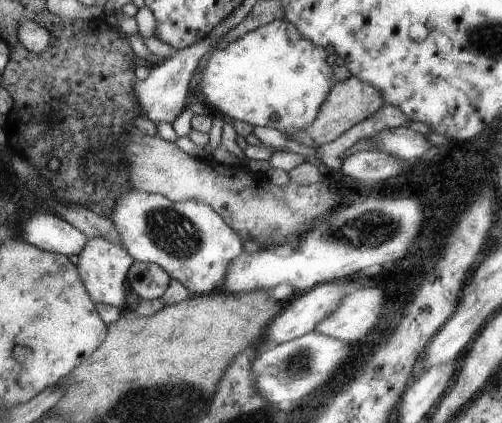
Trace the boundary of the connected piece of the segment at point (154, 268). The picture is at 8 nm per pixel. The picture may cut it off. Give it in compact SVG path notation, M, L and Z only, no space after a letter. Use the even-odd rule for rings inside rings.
M133 262L129 268L129 282L136 294L144 300L160 298L169 286L169 274L153 263Z

